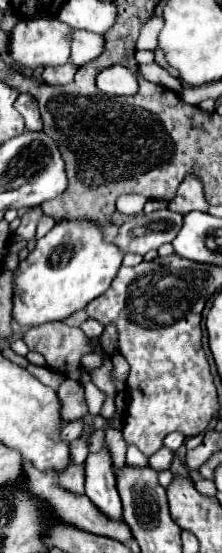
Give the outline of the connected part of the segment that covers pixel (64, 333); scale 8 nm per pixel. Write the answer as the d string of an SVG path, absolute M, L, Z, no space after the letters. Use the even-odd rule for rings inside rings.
M45 323L27 329L23 341L31 351L45 355L47 365L63 375L69 369L77 369L79 359L91 351L85 333L79 327L67 327L63 323Z

